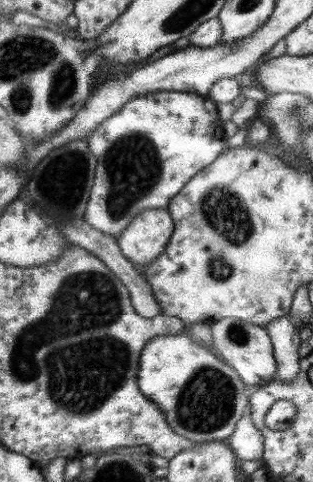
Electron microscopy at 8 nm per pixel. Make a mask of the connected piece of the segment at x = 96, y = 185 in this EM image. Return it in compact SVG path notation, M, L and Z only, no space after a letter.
M157 91L128 100L117 114L99 124L99 128L86 138L97 166L84 219L99 232L116 240L142 210L167 209L171 198L195 173L209 166L225 150L226 140L217 104L209 96L202 97L194 92Z

